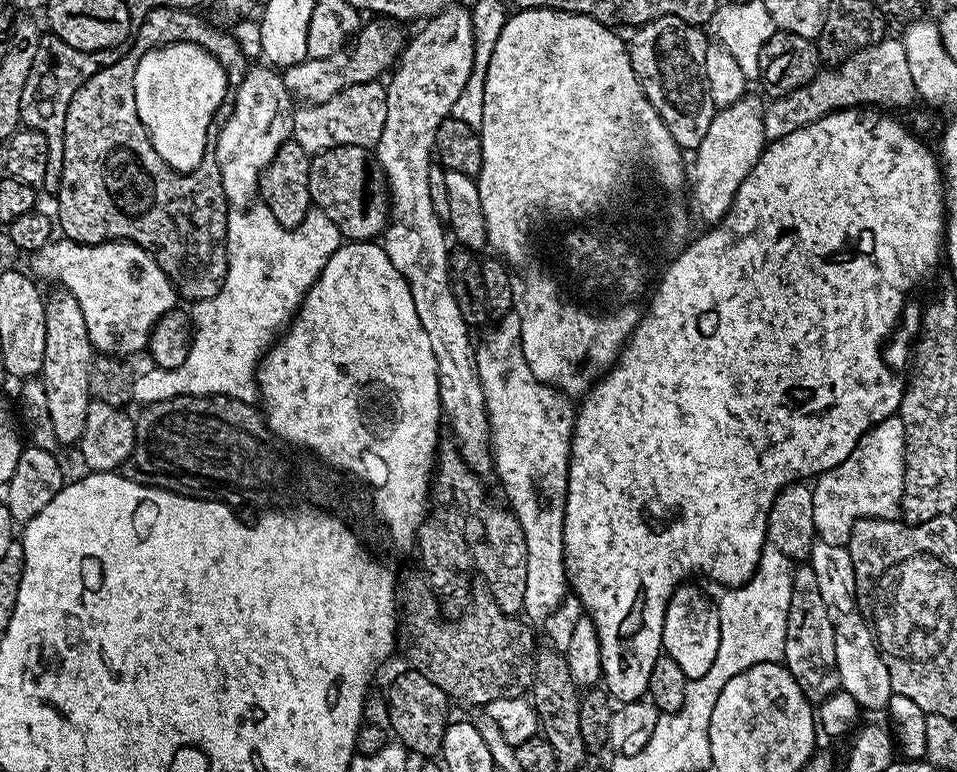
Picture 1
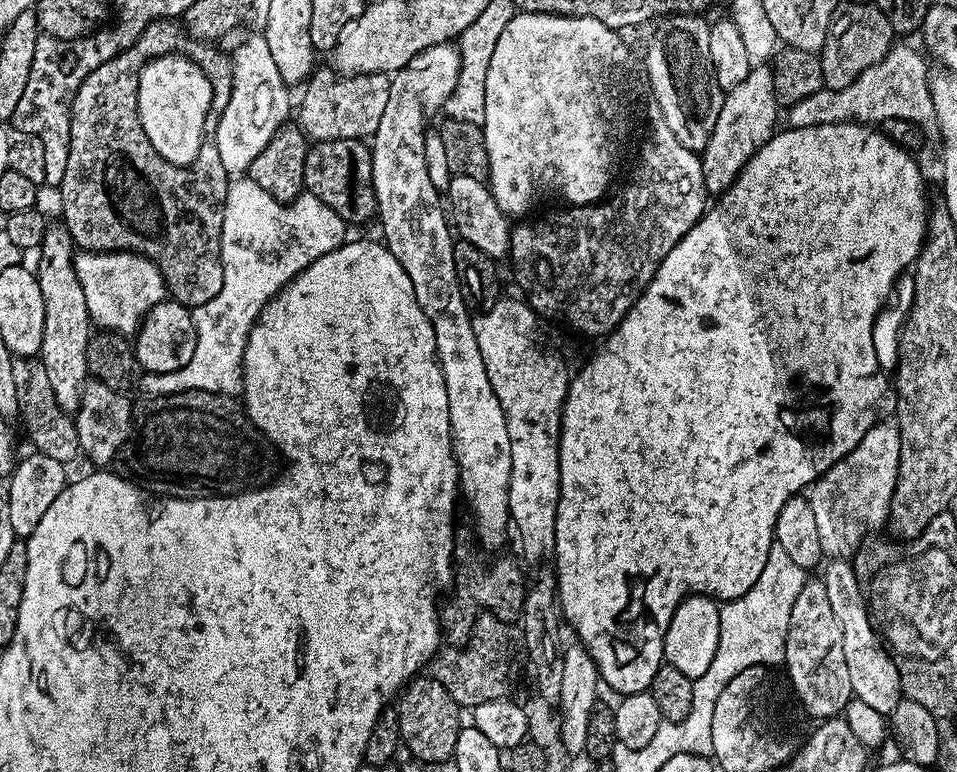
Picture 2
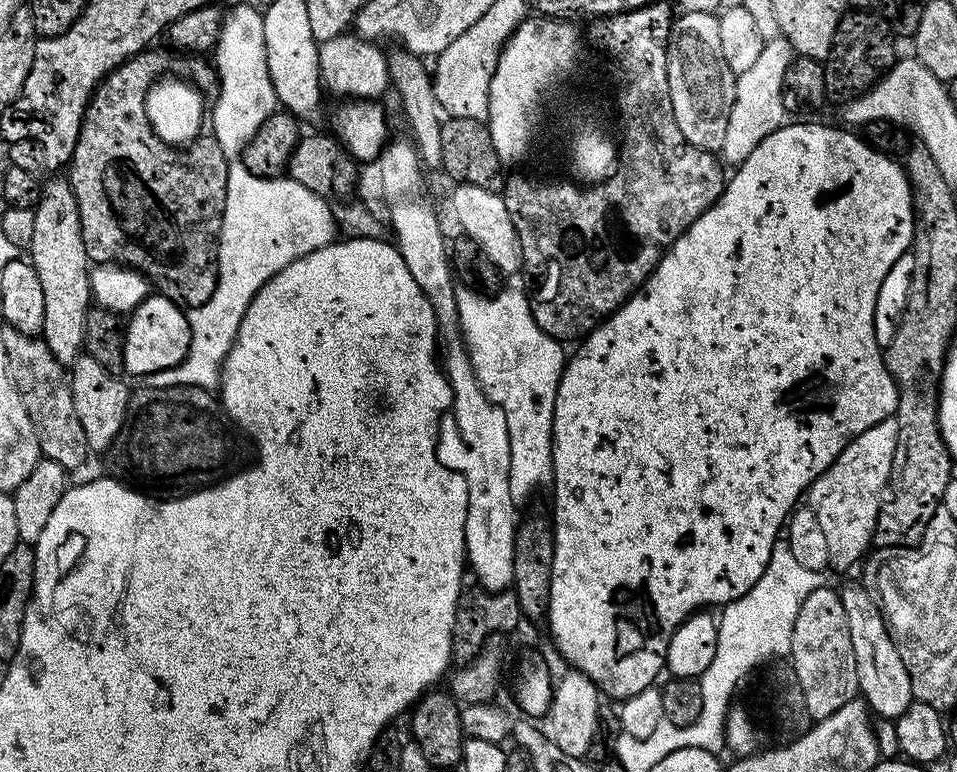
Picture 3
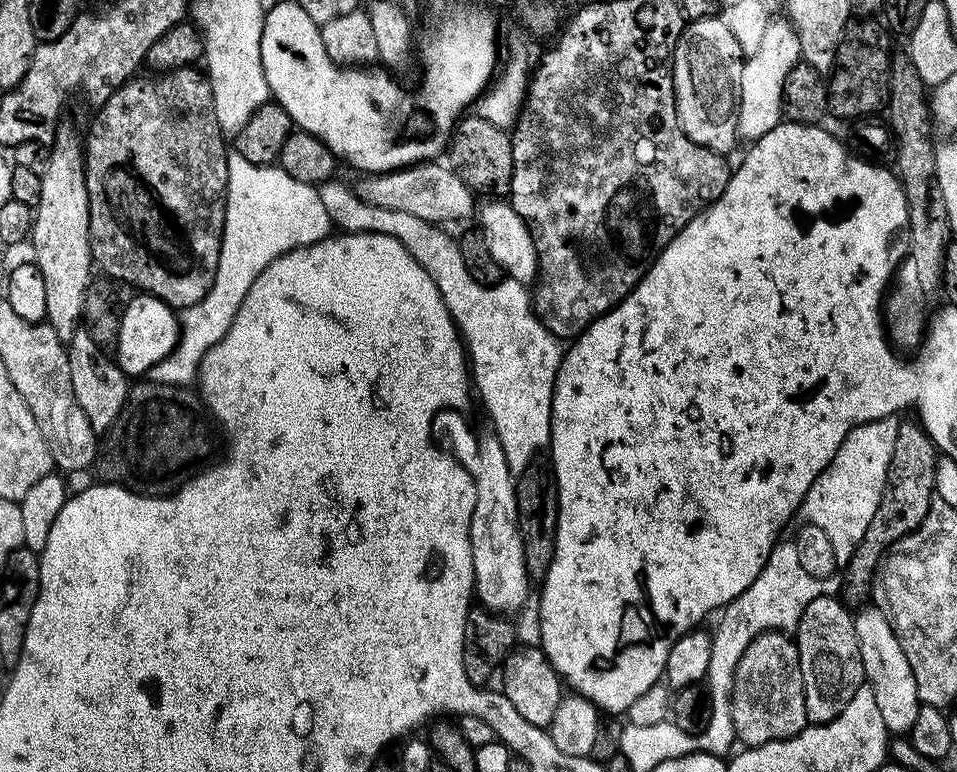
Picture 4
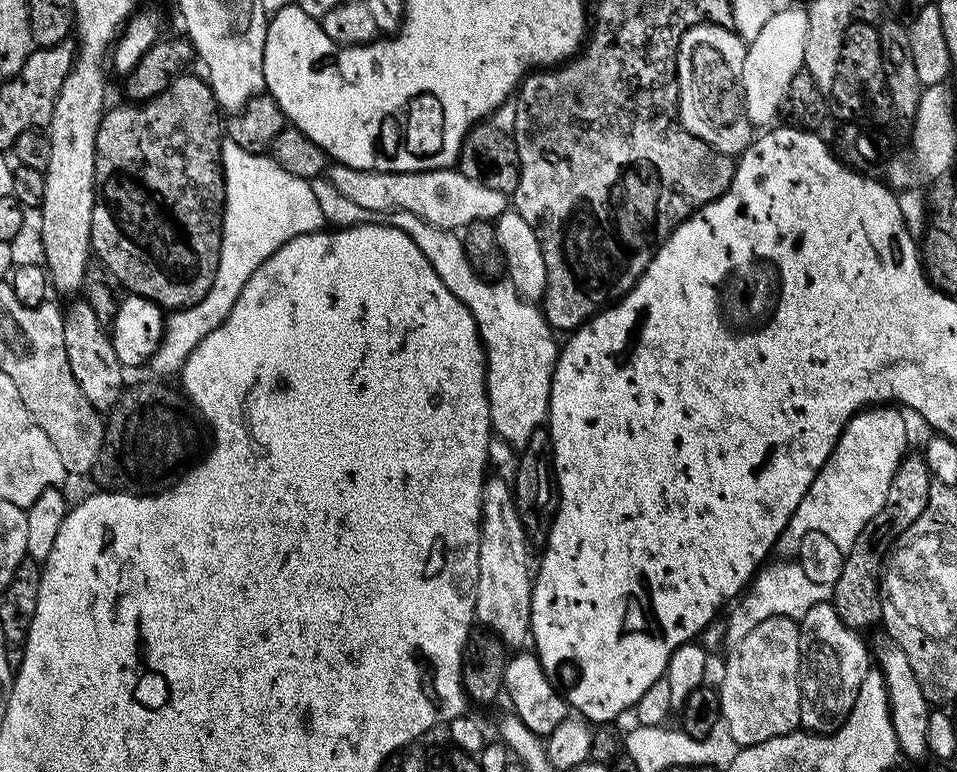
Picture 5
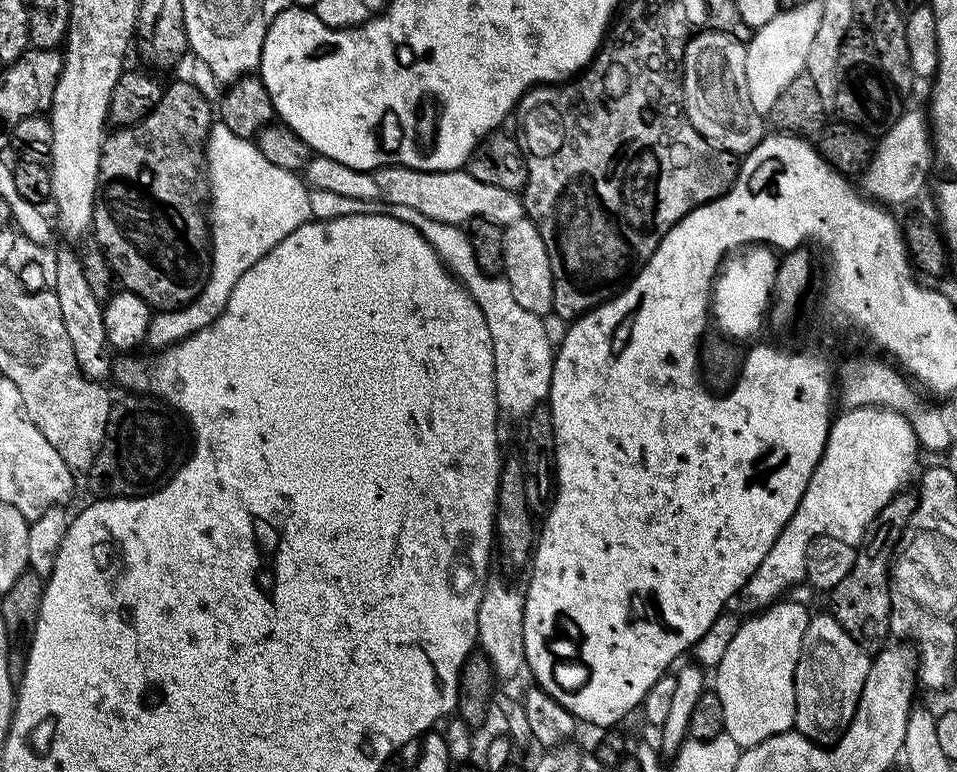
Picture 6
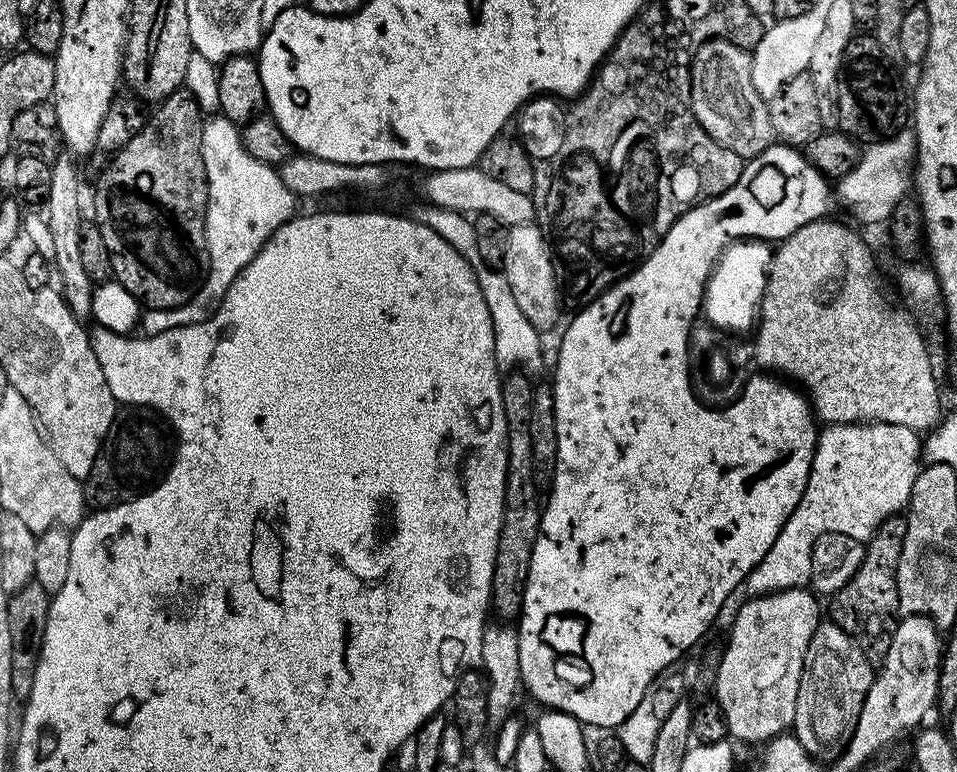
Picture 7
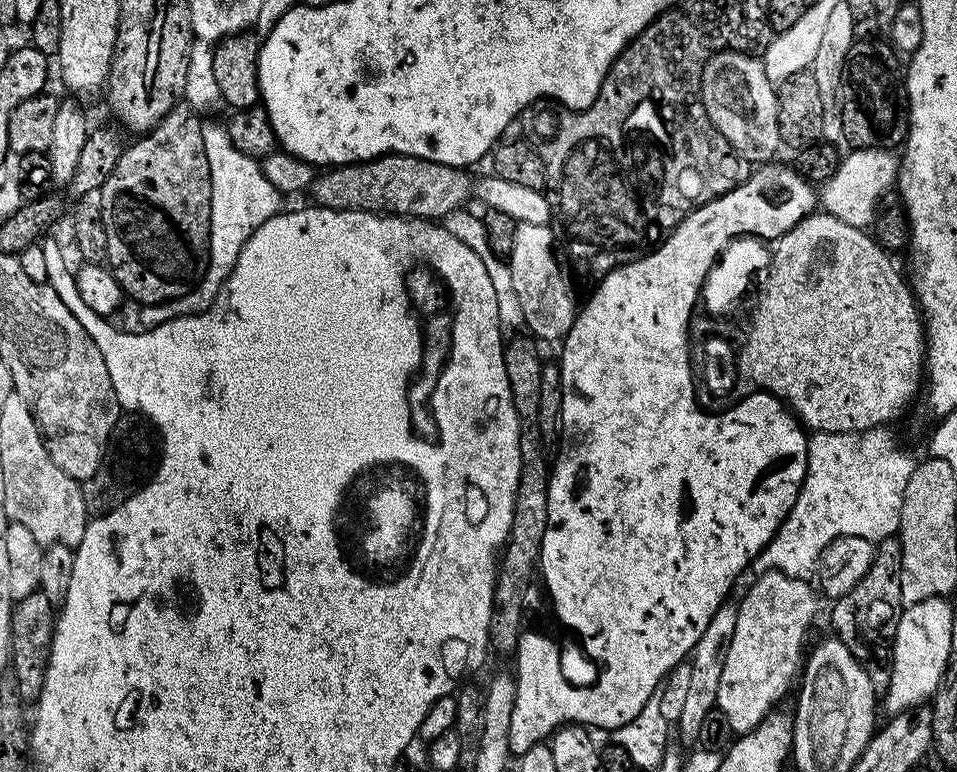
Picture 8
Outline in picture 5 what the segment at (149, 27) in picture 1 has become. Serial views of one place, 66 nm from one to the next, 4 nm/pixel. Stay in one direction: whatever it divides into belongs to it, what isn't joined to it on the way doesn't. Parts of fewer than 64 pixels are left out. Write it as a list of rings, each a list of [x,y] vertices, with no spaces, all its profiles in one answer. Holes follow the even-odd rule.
[[[181,74],[152,100],[143,102],[123,102],[117,108],[109,107],[100,120],[96,135],[96,161],[94,162],[94,178],[96,179],[96,201],[90,218],[90,238],[92,252],[99,263],[105,264],[118,278],[121,289],[133,296],[141,296],[152,300],[161,310],[175,310],[192,307],[205,298],[214,282],[214,274],[218,270],[220,257],[220,239],[224,225],[224,170],[220,164],[220,136],[222,140],[222,109],[214,98],[212,87],[203,75],[188,76]]]

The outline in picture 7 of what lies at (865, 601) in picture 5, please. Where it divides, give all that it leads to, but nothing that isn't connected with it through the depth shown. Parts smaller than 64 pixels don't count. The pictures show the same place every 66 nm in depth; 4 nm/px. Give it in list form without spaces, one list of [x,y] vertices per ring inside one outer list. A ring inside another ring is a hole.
[[[903,515],[891,516],[864,544],[864,557],[857,572],[841,589],[830,596],[832,602],[831,623],[838,625],[854,640],[867,660],[883,661],[890,650],[892,635],[898,623],[900,603],[896,571],[906,538],[907,519]]]

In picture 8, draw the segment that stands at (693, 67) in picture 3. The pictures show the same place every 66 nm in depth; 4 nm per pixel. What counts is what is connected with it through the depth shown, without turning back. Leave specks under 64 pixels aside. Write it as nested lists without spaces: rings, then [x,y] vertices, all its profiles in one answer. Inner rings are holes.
[[[727,50],[712,53],[702,70],[700,100],[712,125],[749,165],[769,163],[775,157],[772,155],[782,148],[776,88],[755,55]]]

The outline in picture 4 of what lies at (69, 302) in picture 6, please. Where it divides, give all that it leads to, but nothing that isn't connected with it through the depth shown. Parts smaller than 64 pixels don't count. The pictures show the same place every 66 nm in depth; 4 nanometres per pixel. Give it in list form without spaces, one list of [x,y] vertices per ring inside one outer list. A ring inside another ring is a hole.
[[[86,328],[77,329],[66,347],[71,385],[78,404],[90,419],[91,428],[98,434],[107,433],[119,421],[121,410],[128,400],[129,377],[123,373],[117,361],[107,357],[107,351],[93,341]]]

